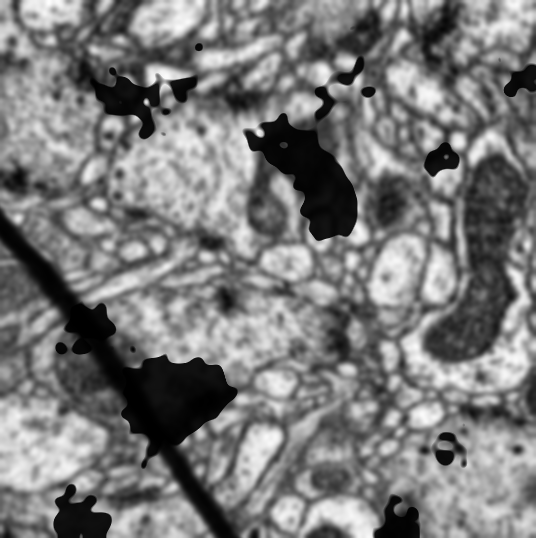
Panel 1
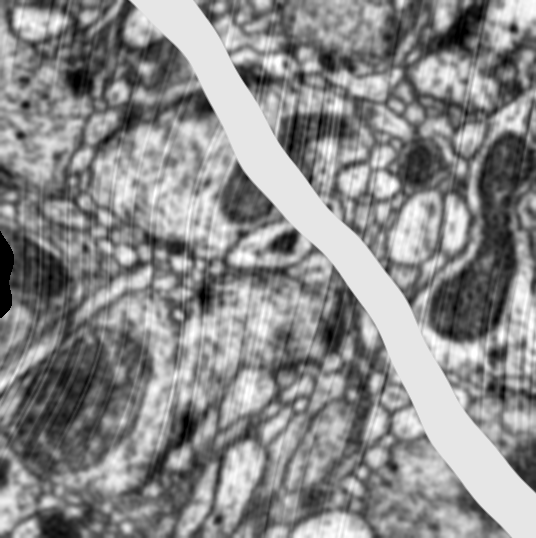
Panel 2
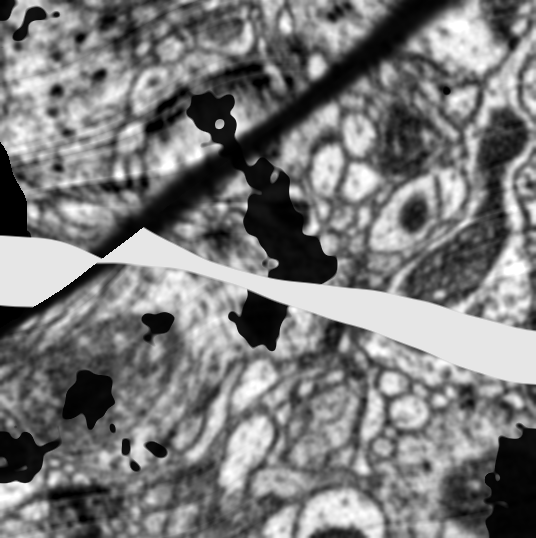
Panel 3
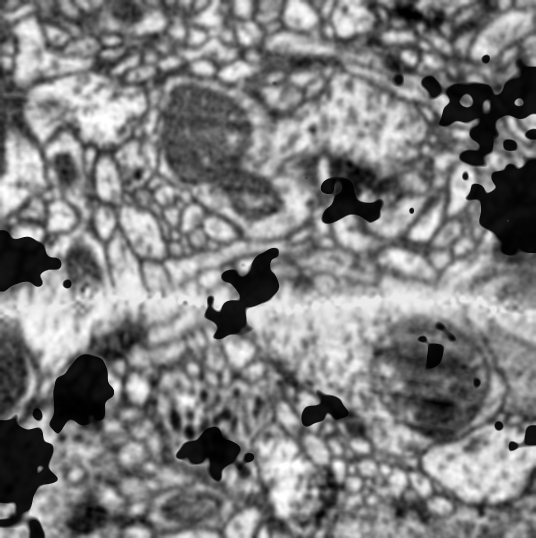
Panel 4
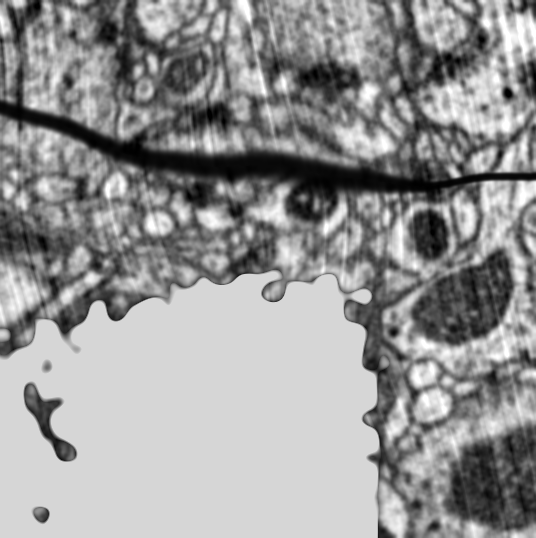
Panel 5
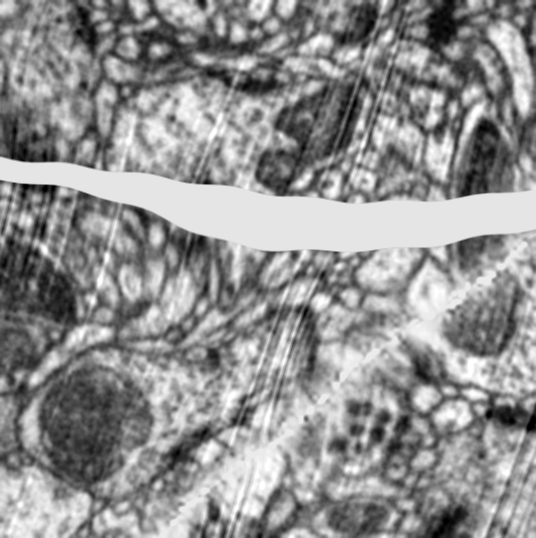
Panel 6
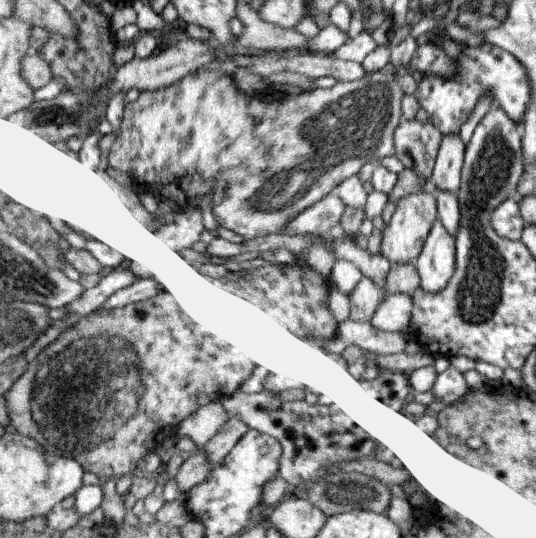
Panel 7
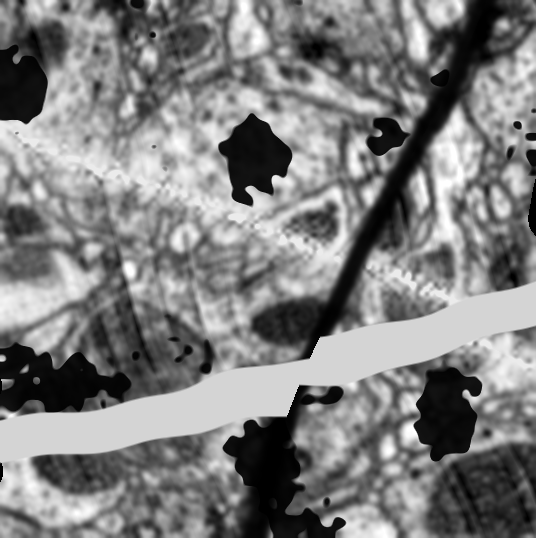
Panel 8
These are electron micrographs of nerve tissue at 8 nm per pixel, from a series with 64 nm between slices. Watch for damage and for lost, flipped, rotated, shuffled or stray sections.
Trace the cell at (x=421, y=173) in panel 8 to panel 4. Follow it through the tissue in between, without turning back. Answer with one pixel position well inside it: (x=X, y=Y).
(x=124, y=266)

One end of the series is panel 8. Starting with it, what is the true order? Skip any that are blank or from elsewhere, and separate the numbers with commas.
8, 5, 3, 2, 1, 6, 7, 4

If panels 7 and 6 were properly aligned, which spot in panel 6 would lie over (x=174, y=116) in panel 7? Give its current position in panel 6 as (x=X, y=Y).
(x=172, y=108)

